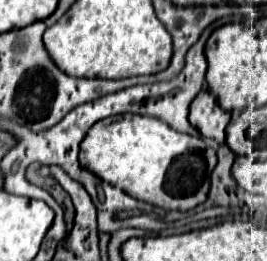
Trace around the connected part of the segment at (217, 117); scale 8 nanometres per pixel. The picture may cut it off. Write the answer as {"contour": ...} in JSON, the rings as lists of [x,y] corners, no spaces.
{"contour":[[[205,89],[193,99],[193,105],[189,111],[189,121],[203,137],[213,137],[219,143],[223,143],[225,127],[227,127],[229,119],[231,119],[231,115],[219,107],[217,97],[211,91]]]}

